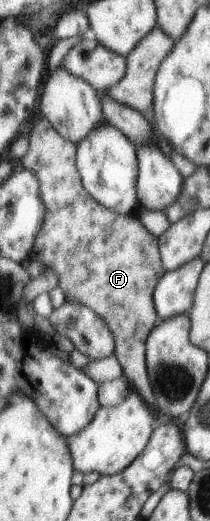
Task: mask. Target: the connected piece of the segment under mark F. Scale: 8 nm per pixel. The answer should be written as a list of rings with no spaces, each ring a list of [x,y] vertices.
[[[44,117],[34,119],[30,122],[28,128],[25,131],[29,138],[28,151],[24,156],[22,156],[21,163],[23,168],[26,168],[28,172],[34,172],[36,180],[38,180],[38,186],[40,190],[40,198],[44,202],[45,214],[44,222],[42,222],[42,228],[38,230],[36,238],[34,238],[34,245],[30,258],[33,260],[38,260],[46,266],[46,268],[52,268],[56,274],[58,274],[58,286],[64,292],[66,297],[66,302],[80,302],[82,306],[90,308],[96,316],[100,316],[100,319],[106,322],[109,330],[112,332],[112,335],[115,339],[115,352],[114,355],[120,364],[120,367],[123,371],[123,376],[129,383],[130,388],[134,389],[138,396],[144,400],[148,405],[150,402],[155,402],[153,397],[154,392],[152,392],[152,384],[150,383],[150,378],[148,377],[147,367],[146,367],[146,340],[150,336],[150,332],[156,327],[156,324],[159,324],[160,320],[156,310],[154,308],[153,302],[153,293],[154,288],[156,287],[156,282],[160,280],[165,274],[165,269],[162,266],[162,262],[159,254],[159,238],[153,236],[148,230],[141,224],[141,221],[138,218],[137,213],[133,214],[116,214],[104,208],[92,199],[92,196],[89,196],[82,185],[80,174],[77,168],[76,156],[77,156],[77,146],[72,144],[70,140],[63,138],[56,130],[52,127],[52,124],[48,123],[48,120],[45,120]]]

